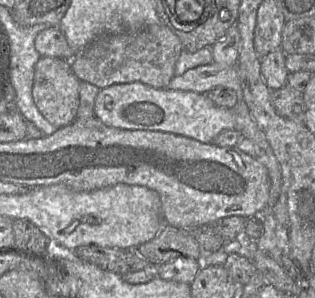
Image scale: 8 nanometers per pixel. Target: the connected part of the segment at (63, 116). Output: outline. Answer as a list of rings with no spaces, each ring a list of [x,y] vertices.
[[[41,57],[36,63],[32,89],[33,100],[41,114],[57,128],[69,125],[76,119],[80,105],[80,82],[66,59]]]

